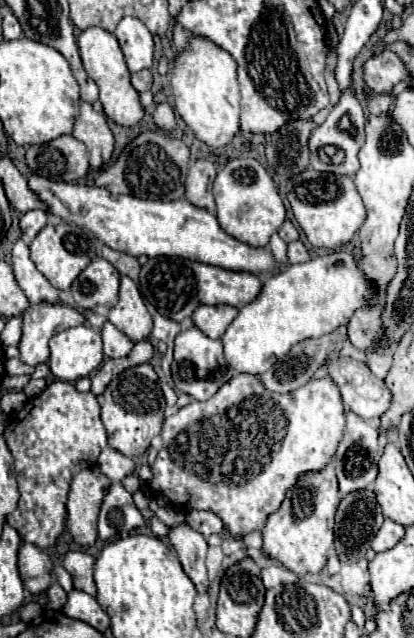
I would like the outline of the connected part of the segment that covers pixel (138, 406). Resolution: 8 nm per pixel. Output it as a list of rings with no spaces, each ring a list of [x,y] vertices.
[[[144,362],[138,366],[132,366],[118,374],[102,394],[102,422],[108,432],[108,444],[122,452],[124,456],[142,456],[152,438],[160,434],[162,422],[164,422],[164,394],[158,384],[158,376],[154,368]]]

